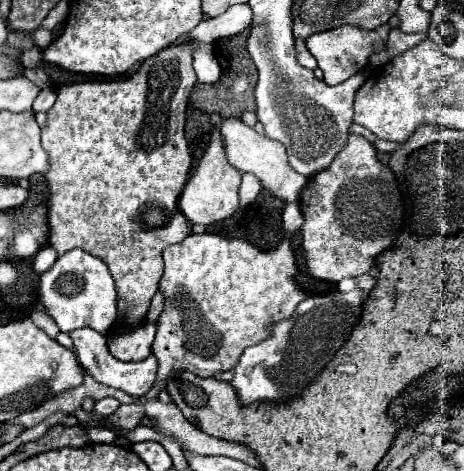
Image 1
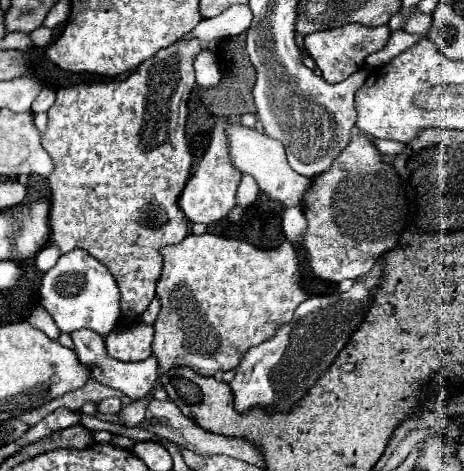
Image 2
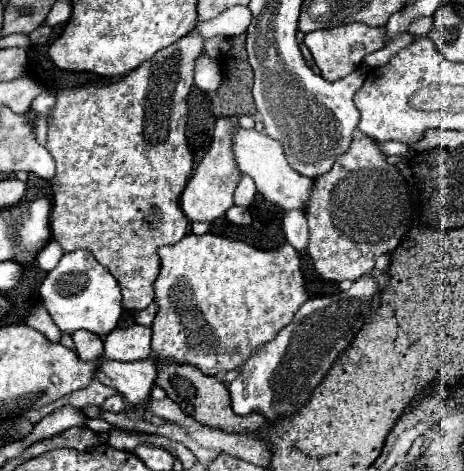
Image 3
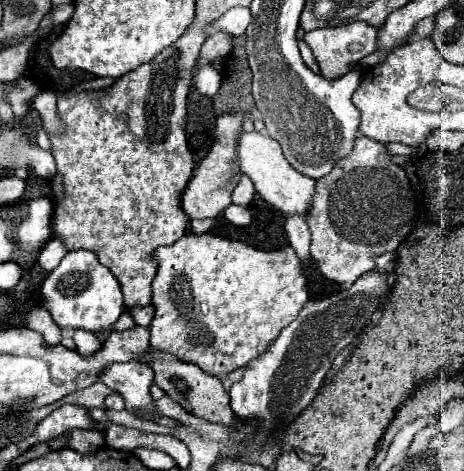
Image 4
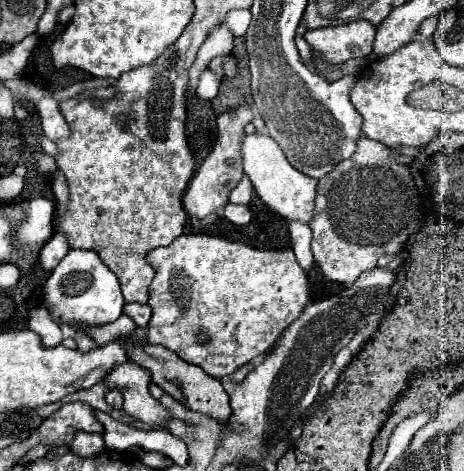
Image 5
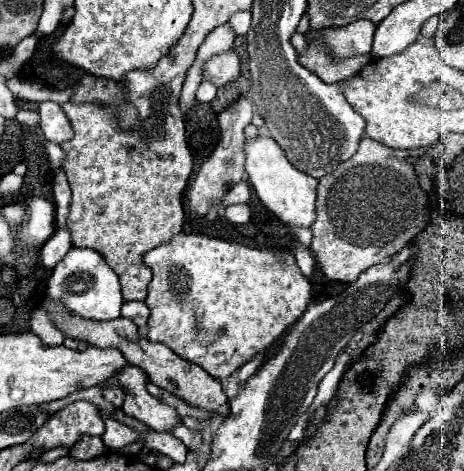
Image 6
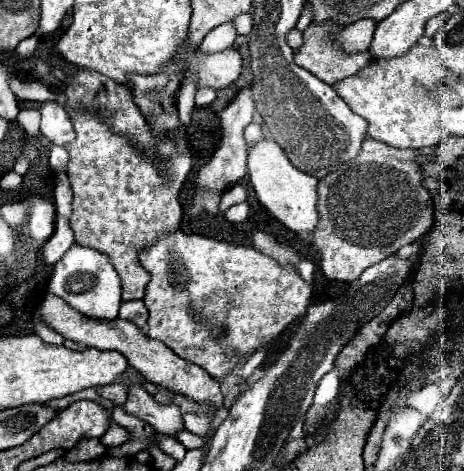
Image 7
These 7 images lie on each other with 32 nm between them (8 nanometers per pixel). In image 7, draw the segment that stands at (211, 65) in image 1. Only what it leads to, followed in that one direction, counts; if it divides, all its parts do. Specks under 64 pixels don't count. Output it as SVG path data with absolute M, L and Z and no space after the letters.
M204 86L204 88L200 88L200 90L196 92L196 104L198 104L198 106L206 106L206 104L212 102L214 98L216 98L216 90L210 88L210 86Z

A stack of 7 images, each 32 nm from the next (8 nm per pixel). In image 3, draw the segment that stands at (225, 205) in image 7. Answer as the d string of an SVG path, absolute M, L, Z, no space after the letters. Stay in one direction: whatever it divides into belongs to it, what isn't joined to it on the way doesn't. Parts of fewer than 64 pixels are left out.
M242 176L234 194L236 204L252 204L254 196L256 196L256 184L250 180L250 176Z

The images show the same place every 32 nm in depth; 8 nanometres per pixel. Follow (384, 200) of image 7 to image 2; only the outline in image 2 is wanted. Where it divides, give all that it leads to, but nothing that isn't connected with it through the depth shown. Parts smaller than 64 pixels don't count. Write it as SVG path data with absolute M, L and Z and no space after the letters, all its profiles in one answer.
M352 136L350 144L340 152L340 156L332 162L330 170L312 178L312 184L304 196L304 216L306 216L306 236L304 250L308 256L310 270L314 276L328 282L342 282L346 278L356 280L372 270L376 260L396 246L400 232L404 230L408 208L406 194L400 186L400 178L394 168L382 162L380 152L366 136Z

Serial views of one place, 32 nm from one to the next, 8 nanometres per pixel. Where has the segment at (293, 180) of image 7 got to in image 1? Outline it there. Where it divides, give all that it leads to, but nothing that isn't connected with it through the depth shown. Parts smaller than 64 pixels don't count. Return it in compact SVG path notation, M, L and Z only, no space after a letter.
M224 118L222 122L218 122L218 130L224 140L226 158L236 170L258 176L262 180L262 186L270 190L274 196L282 198L284 202L298 202L298 196L304 190L304 184L308 182L308 178L292 170L292 166L286 162L286 150L280 142L274 142L258 134L254 128L246 126L242 120L236 120L236 118Z

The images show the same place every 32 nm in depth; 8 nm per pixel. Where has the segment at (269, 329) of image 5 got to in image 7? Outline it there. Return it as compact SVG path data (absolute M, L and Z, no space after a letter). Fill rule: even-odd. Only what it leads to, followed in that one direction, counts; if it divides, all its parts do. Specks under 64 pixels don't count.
M174 232L160 238L156 246L142 250L140 262L152 274L144 296L144 304L150 310L148 336L152 340L164 342L174 354L198 364L214 378L230 374L244 358L278 338L294 320L304 316L310 304L312 288L302 280L298 270L290 264L286 264L286 268L280 266L272 256L262 254L252 246L228 244L206 236ZM208 326L224 326L226 334L218 338Z

